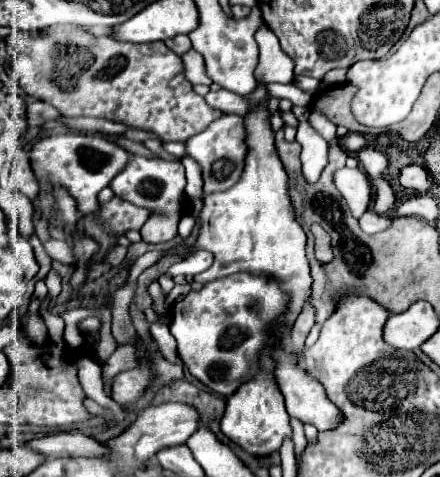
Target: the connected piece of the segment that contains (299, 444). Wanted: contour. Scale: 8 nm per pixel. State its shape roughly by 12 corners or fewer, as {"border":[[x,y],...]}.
{"border":[[290,418],[292,440],[298,456],[306,446],[302,422]]}

